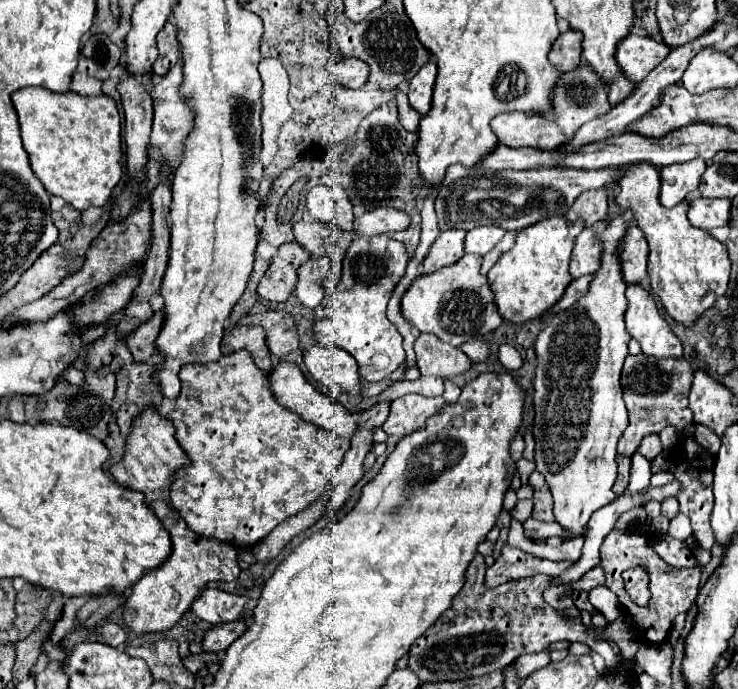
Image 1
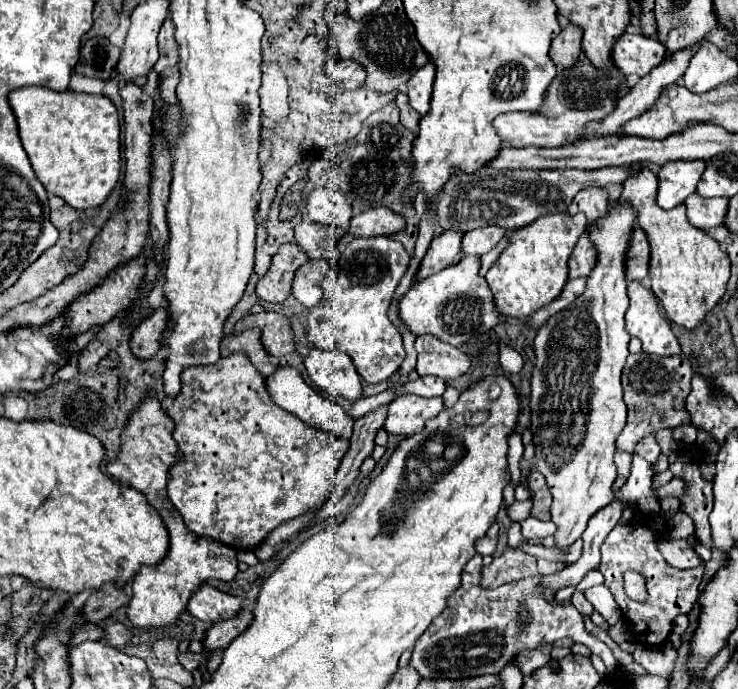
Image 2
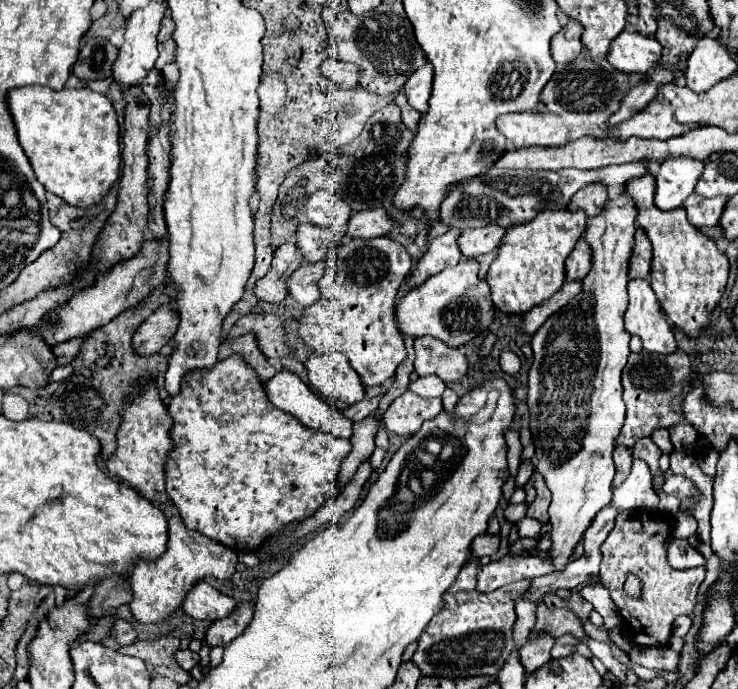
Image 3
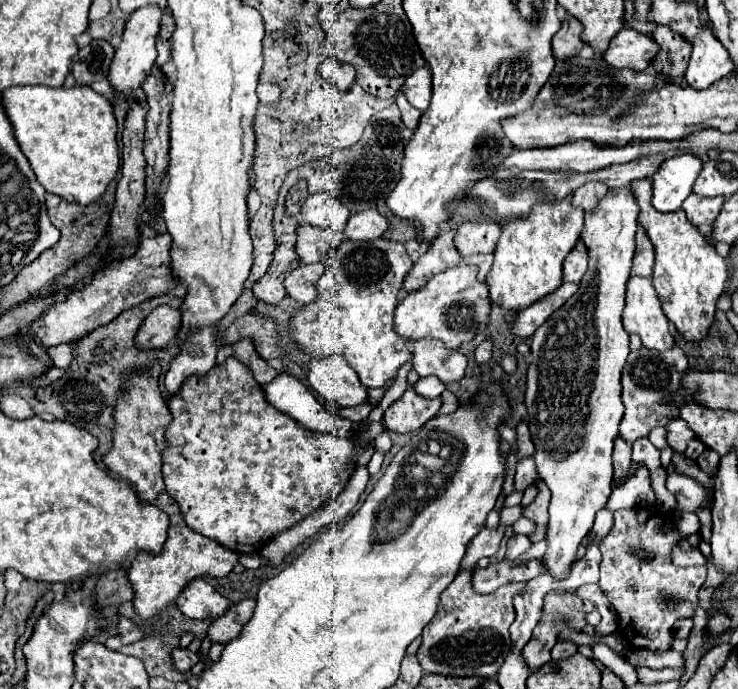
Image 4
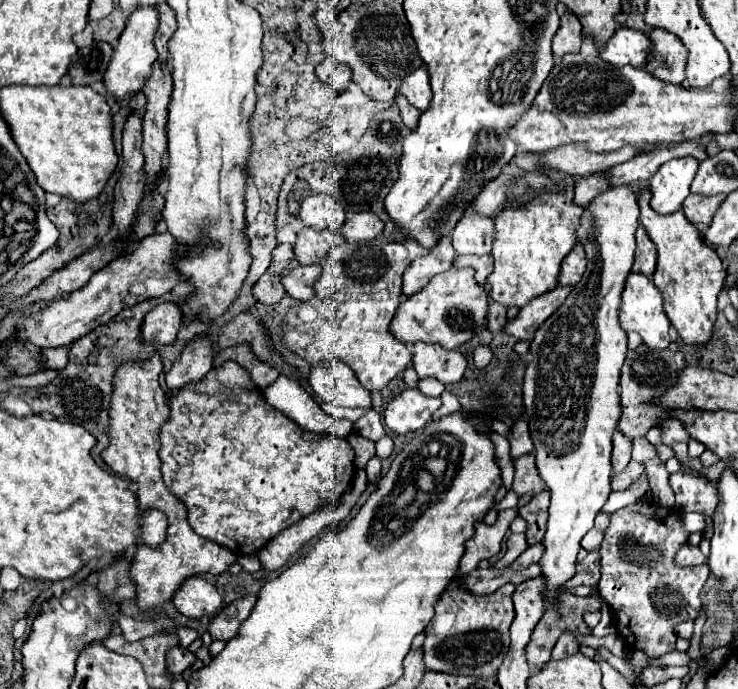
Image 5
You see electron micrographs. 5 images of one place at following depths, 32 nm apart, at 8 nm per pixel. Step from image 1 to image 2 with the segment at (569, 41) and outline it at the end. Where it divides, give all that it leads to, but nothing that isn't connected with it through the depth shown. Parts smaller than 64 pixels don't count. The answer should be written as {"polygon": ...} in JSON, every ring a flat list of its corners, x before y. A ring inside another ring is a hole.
{"polygon":[[568,24,554,40,552,40,552,48,550,48,550,56,552,62,558,68,570,68,578,56,582,54,582,30,576,24]]}

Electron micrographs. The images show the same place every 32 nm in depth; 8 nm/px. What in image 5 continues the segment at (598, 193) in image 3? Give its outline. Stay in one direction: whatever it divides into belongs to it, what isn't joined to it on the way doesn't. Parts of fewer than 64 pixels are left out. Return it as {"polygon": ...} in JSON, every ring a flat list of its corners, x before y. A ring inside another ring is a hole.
{"polygon":[[594,172,586,178,582,178,578,184,576,184,576,190,574,190,574,202,578,206,588,206,594,196,598,196,600,192,604,192,608,186,610,186,610,176,606,176,604,172]]}

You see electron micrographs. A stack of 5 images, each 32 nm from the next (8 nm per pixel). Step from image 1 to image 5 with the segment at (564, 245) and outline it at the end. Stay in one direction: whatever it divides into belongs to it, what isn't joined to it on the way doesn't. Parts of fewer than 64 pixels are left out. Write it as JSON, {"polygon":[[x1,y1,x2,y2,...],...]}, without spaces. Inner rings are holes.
{"polygon":[[548,166,538,168,538,172,552,178,554,184,564,186,564,190,550,192,548,188,534,190,528,186,524,196,508,200,506,210,494,218,494,272,488,276,488,284,492,286,490,296,504,306,522,308,528,300,552,290,556,286,560,262,576,244,574,228,584,212,584,208,576,206,572,200,576,178]]}

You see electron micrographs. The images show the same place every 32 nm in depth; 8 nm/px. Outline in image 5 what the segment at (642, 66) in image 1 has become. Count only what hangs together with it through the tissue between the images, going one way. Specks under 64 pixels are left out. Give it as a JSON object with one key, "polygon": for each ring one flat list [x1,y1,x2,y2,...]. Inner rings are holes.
{"polygon":[[618,28,604,46,598,46,598,56,616,66,644,66,644,56,648,56,648,36,640,30]]}

